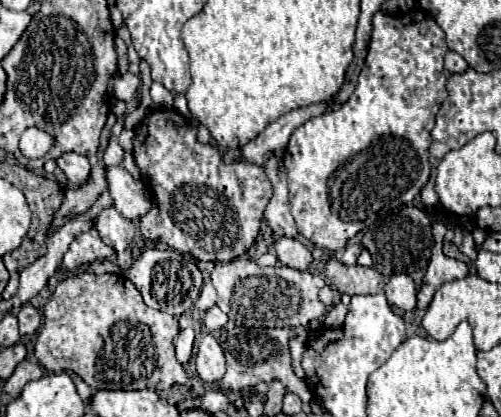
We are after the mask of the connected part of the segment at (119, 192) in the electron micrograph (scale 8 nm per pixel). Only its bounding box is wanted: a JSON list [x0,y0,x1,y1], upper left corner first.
[103,122,151,222]

